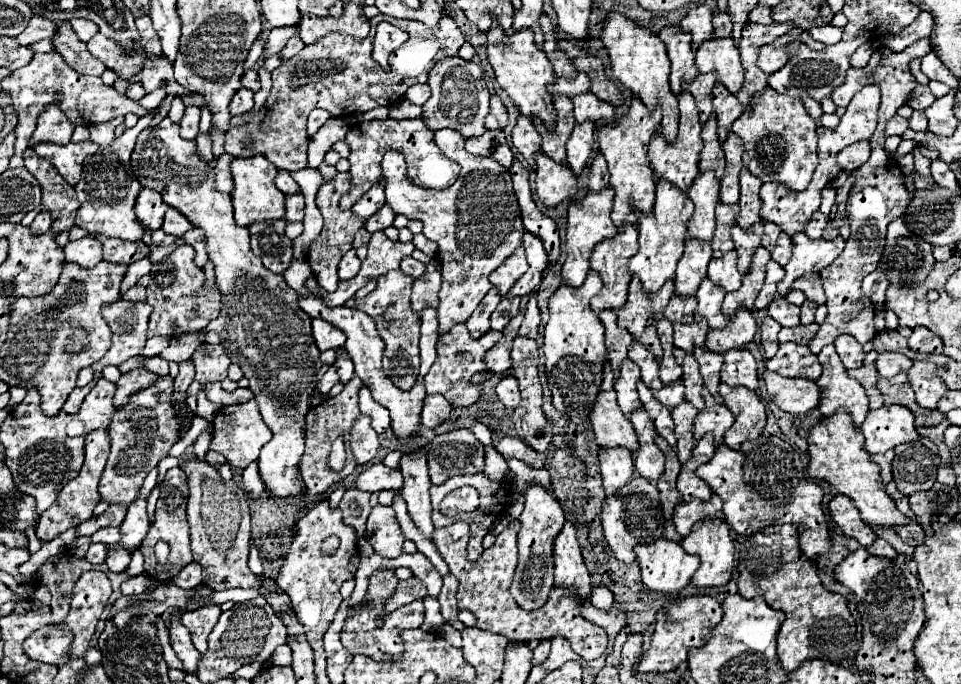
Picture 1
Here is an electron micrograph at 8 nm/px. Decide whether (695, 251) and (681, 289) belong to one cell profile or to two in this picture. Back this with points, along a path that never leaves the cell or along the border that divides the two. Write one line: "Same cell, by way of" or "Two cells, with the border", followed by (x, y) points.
Same cell, by way of (687, 270), (688, 286)

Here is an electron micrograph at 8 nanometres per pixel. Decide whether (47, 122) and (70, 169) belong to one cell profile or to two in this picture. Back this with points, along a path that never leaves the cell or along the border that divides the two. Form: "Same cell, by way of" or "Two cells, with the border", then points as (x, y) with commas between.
Two cells, with the border (33, 147), (40, 142), (53, 142), (54, 144), (66, 145), (68, 144), (68, 142), (71, 141)

